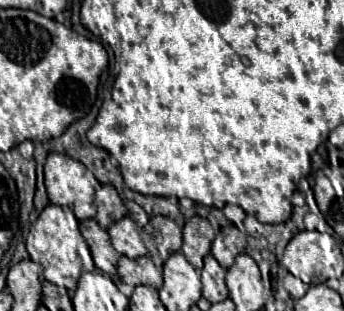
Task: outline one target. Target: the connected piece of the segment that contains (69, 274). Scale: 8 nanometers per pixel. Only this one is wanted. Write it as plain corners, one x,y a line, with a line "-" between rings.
49,204
37,218
33,230
27,236
27,252
31,260
43,266
43,278
59,288
65,288
69,294
77,288
77,280
83,272
95,270
91,250
79,232
79,222
69,208

